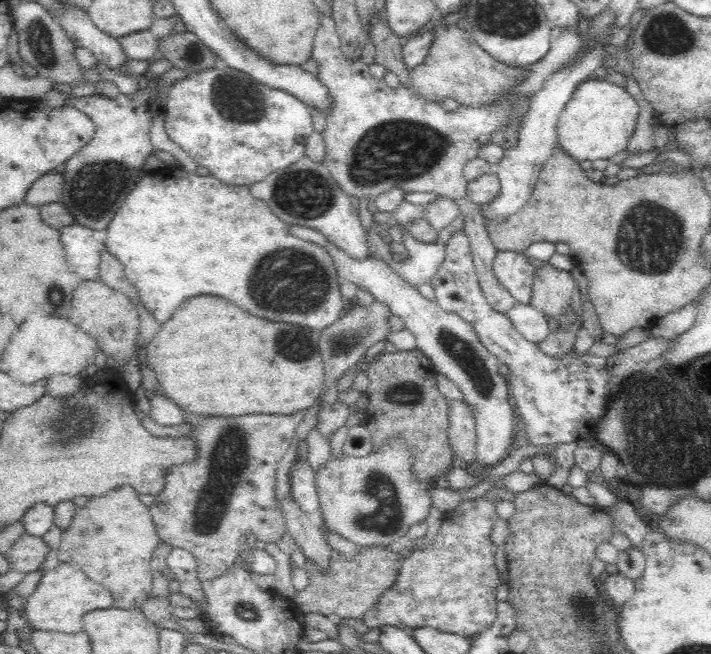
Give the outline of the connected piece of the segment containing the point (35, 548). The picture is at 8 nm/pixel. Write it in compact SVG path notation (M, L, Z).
M22 534L14 546L4 555L9 562L11 572L28 573L39 570L49 553L48 545L41 536Z

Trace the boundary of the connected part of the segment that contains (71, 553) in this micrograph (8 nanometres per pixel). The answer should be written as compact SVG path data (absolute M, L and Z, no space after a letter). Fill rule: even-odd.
M124 485L110 490L104 496L89 498L83 508L78 508L70 527L62 532L58 559L84 570L88 578L105 586L111 592L112 607L139 609L152 597L154 572L151 569L151 558L158 543L150 508L140 502L136 488Z

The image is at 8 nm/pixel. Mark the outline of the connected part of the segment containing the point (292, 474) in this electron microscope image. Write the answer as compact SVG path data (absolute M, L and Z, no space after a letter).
M308 461L300 466L294 463L289 470L289 492L291 498L304 513L314 516L319 511L319 498L315 487L315 475L309 468Z

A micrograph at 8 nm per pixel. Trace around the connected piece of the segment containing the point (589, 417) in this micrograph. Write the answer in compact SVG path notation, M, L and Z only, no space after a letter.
M463 230L453 232L451 238L448 239L444 262L429 280L429 283L434 289L435 300L440 305L440 308L443 308L446 312L457 314L468 324L471 324L476 336L486 347L486 350L493 354L497 360L507 364L508 369L510 369L507 378L509 393L511 394L514 409L518 411L518 417L525 423L528 445L536 446L542 451L542 448L553 449L558 444L576 443L580 440L590 442L596 439L596 428L607 412L608 380L603 365L594 361L587 361L577 354L567 353L562 358L550 358L537 345L526 340L517 331L507 313L496 312L489 305L482 292L470 250L470 243Z

